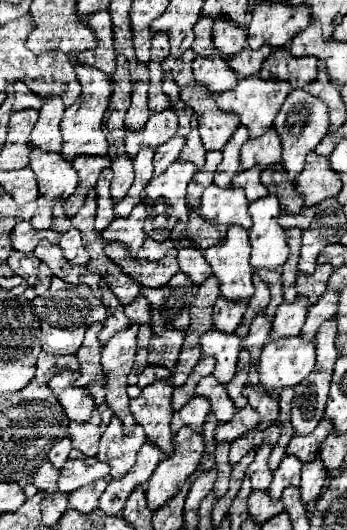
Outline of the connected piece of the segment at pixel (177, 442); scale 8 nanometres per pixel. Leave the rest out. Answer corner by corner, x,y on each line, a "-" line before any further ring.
180,428
180,432
174,436
174,454
162,460
150,480
144,484
146,502
152,512
174,498
174,492
178,492
182,484
194,474
202,452
204,440
200,434
190,432
190,428

